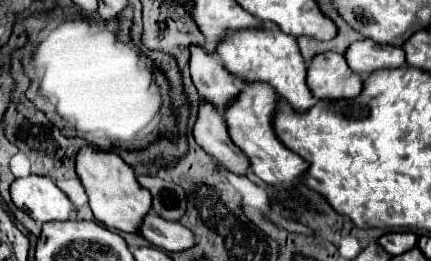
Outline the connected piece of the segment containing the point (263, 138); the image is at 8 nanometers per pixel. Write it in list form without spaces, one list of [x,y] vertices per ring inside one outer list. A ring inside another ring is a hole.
[[[251,81],[251,85],[249,83],[243,83],[239,95],[233,97],[225,105],[225,109],[221,111],[221,115],[225,119],[227,133],[229,133],[231,141],[237,143],[237,147],[249,157],[251,171],[261,181],[265,181],[269,185],[283,183],[283,187],[291,187],[305,173],[307,163],[301,157],[297,157],[293,151],[285,149],[275,139],[275,133],[271,129],[271,115],[273,115],[273,109],[277,105],[277,99],[279,97],[275,95],[275,91],[269,85],[261,83],[261,81]]]

